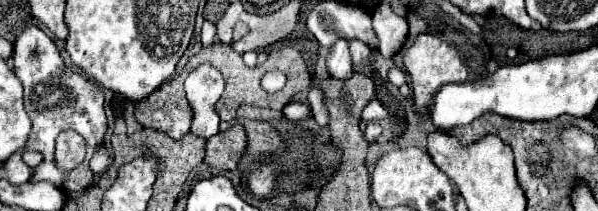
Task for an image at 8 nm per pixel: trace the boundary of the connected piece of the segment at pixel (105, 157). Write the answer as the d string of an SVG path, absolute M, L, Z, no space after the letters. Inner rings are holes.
M99 144L99 152L91 158L91 170L93 172L105 172L111 166L111 154L107 152L107 144Z

